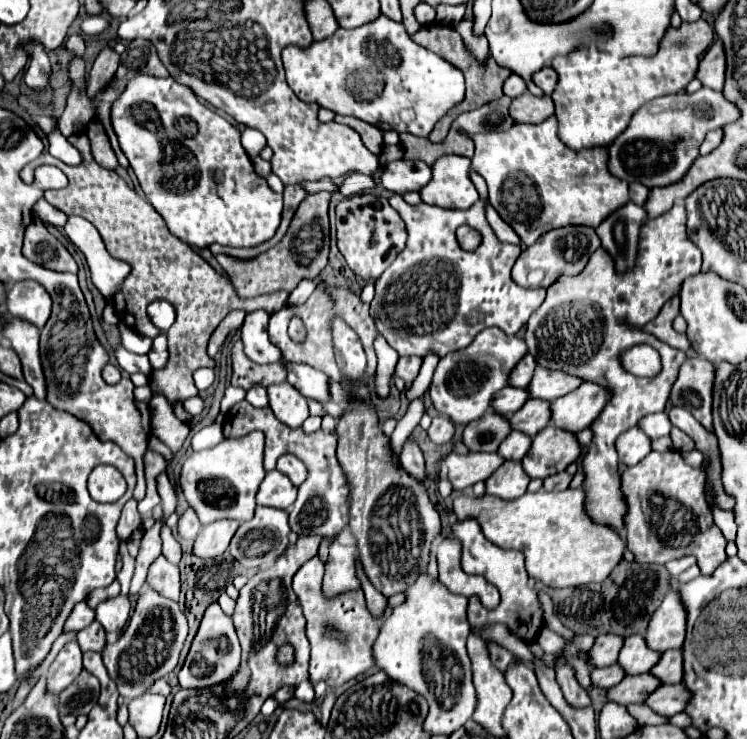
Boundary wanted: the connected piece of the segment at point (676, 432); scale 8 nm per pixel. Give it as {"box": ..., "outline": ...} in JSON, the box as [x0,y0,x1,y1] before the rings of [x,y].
{"box":[671,428,695,448],"outline":[[[679,428],[671,430],[671,440],[673,440],[675,446],[691,446],[691,448],[695,448],[695,442],[683,430],[679,430]]]}

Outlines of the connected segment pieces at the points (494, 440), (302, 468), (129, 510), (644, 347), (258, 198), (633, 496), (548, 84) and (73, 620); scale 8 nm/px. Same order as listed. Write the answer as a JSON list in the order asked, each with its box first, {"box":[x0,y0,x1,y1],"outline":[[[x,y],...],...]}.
[{"box":[463,412,511,452],"outline":[[[487,412],[483,418],[467,424],[463,442],[471,452],[497,452],[499,444],[511,434],[511,422],[495,412]]]},{"box":[277,454,307,486],"outline":[[[287,454],[287,456],[279,458],[277,470],[287,474],[295,486],[301,486],[307,480],[307,466],[299,458],[295,458],[295,456]]]},{"box":[117,500,141,542],"outline":[[[129,500],[125,506],[123,506],[123,512],[121,512],[121,518],[119,518],[119,524],[117,524],[117,534],[119,534],[119,540],[121,542],[129,542],[129,536],[135,528],[141,526],[141,516],[137,512],[137,500]]]},{"box":[621,344,661,378],"outline":[[[637,344],[621,354],[621,366],[633,376],[655,378],[661,372],[661,356],[649,344]]]},{"box":[111,76,283,248],"outline":[[[135,76],[111,110],[119,146],[137,174],[147,200],[163,216],[173,236],[195,248],[207,248],[213,242],[241,248],[257,246],[275,234],[281,220],[283,196],[273,192],[267,180],[255,174],[253,162],[241,146],[239,128],[203,106],[189,86],[179,84],[171,76]]]},{"box":[621,452,727,574],"outline":[[[651,452],[643,462],[637,466],[627,468],[621,474],[621,492],[625,494],[625,538],[627,538],[627,548],[635,554],[637,562],[655,562],[655,564],[665,564],[673,558],[681,558],[687,554],[697,556],[697,564],[701,568],[701,574],[711,574],[725,558],[725,544],[727,540],[723,538],[721,530],[715,526],[711,518],[711,508],[705,500],[703,494],[703,484],[705,484],[705,468],[691,468],[685,464],[679,452],[671,454],[655,454]]]},{"box":[535,66,557,94],"outline":[[[545,66],[543,70],[539,70],[535,74],[535,84],[545,92],[545,94],[551,94],[557,86],[557,72],[551,68],[551,66]]]},{"box":[65,602,95,632],"outline":[[[79,602],[79,604],[75,604],[75,610],[71,612],[69,620],[65,622],[65,632],[67,632],[67,630],[79,632],[79,630],[87,628],[93,620],[95,620],[95,610],[91,610],[91,608],[87,606],[87,602]]]}]

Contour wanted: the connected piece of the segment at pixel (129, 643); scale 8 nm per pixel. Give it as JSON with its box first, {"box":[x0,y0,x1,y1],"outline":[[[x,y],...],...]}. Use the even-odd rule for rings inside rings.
{"box":[103,588,187,698],"outline":[[[153,588],[143,590],[121,638],[115,644],[107,644],[103,650],[103,662],[109,670],[109,676],[115,680],[119,694],[123,698],[141,696],[149,690],[149,686],[155,680],[173,672],[185,638],[187,638],[187,618],[179,604],[161,596]]]}

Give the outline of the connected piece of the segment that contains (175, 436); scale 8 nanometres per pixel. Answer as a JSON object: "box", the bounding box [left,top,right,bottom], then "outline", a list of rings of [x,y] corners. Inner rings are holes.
{"box":[149,394,189,452],"outline":[[[155,394],[149,402],[151,418],[153,418],[153,436],[157,436],[163,444],[171,448],[171,452],[179,452],[183,448],[185,438],[189,436],[189,426],[181,424],[173,410],[169,400],[163,394]]]}

